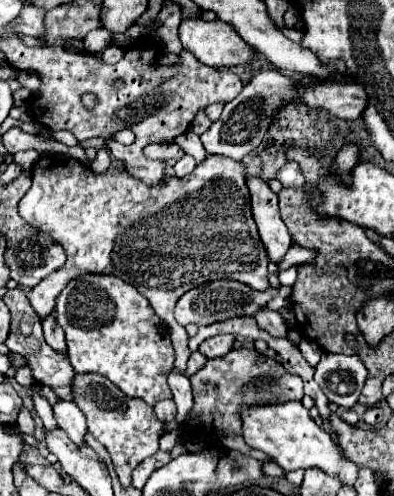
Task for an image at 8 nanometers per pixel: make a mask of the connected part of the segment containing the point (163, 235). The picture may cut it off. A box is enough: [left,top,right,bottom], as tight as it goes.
[18,155,268,372]

